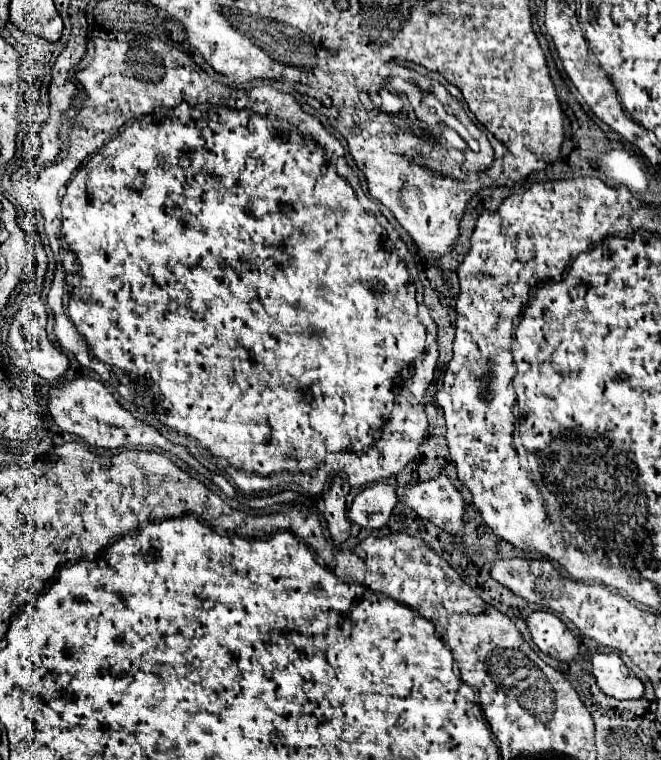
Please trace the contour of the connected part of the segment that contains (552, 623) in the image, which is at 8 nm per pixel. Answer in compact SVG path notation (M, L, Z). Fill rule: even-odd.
M534 611L526 617L526 627L530 631L532 641L540 651L558 659L558 661L574 661L578 655L578 641L566 629L566 625L548 611Z

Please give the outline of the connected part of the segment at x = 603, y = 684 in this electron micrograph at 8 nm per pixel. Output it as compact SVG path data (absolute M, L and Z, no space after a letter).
M596 653L590 659L592 675L598 687L614 699L640 699L644 693L642 681L628 669L616 653Z

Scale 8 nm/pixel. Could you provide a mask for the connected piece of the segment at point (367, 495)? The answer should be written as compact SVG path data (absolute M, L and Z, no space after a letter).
M376 483L356 495L348 517L364 529L380 529L386 525L396 503L398 497L394 487L388 483Z

